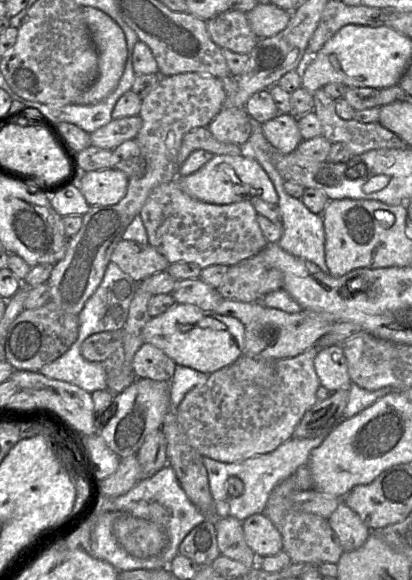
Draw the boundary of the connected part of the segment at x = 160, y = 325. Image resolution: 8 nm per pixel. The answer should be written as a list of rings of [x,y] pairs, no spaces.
[[[175,304],[165,313],[151,318],[142,330],[143,343],[149,343],[162,350],[176,365],[192,368],[208,375],[232,366],[243,354],[245,325],[238,319],[223,316],[212,310],[202,310],[192,304]]]

